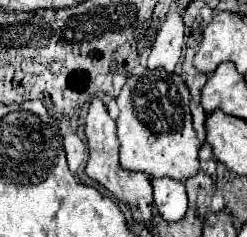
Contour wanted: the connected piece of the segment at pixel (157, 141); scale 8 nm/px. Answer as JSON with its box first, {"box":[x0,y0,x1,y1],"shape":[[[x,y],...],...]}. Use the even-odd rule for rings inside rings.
{"box":[117,70,201,180],"shape":[[[165,70],[131,74],[117,96],[117,106],[119,162],[125,170],[143,172],[147,176],[171,176],[175,180],[187,180],[197,174],[201,142],[191,126],[189,90],[183,76]]]}

